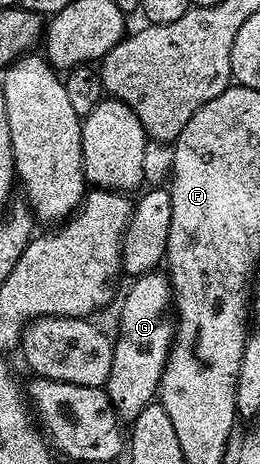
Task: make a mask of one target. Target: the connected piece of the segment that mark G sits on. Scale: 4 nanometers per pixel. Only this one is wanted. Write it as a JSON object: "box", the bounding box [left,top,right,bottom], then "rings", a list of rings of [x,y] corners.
{"box":[105,271,175,422],"rings":[[[166,271],[146,272],[143,276],[134,277],[130,281],[131,289],[123,300],[123,309],[119,312],[119,337],[114,337],[113,370],[109,370],[109,378],[105,385],[107,397],[113,402],[115,412],[124,422],[135,420],[145,406],[156,399],[159,383],[167,365],[167,355],[171,353],[171,343],[175,340],[175,317],[173,315],[173,297],[171,294],[171,277]]]}

